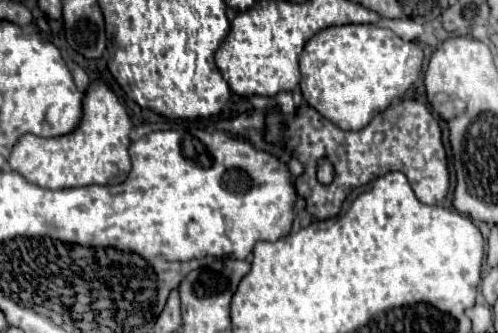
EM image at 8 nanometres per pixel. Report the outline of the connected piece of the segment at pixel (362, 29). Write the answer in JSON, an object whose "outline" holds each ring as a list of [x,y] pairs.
{"outline":[[[340,25],[316,33],[300,55],[300,89],[306,103],[346,131],[366,127],[396,97],[402,97],[422,71],[422,49],[378,25]]]}

